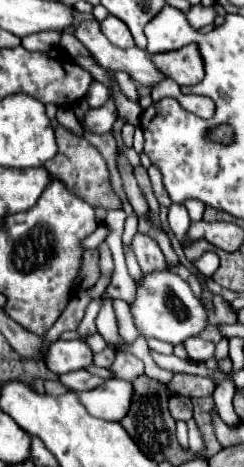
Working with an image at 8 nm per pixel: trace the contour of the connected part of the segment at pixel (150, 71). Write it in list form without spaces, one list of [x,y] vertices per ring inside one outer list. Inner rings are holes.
[[[97,20],[77,24],[73,34],[91,52],[91,56],[97,60],[97,64],[101,68],[105,68],[105,70],[113,68],[113,72],[123,70],[135,82],[139,82],[143,86],[155,86],[157,82],[165,80],[165,76],[161,72],[157,72],[157,68],[149,60],[147,52],[141,52],[135,46],[127,48],[127,50],[113,46],[101,32]]]

